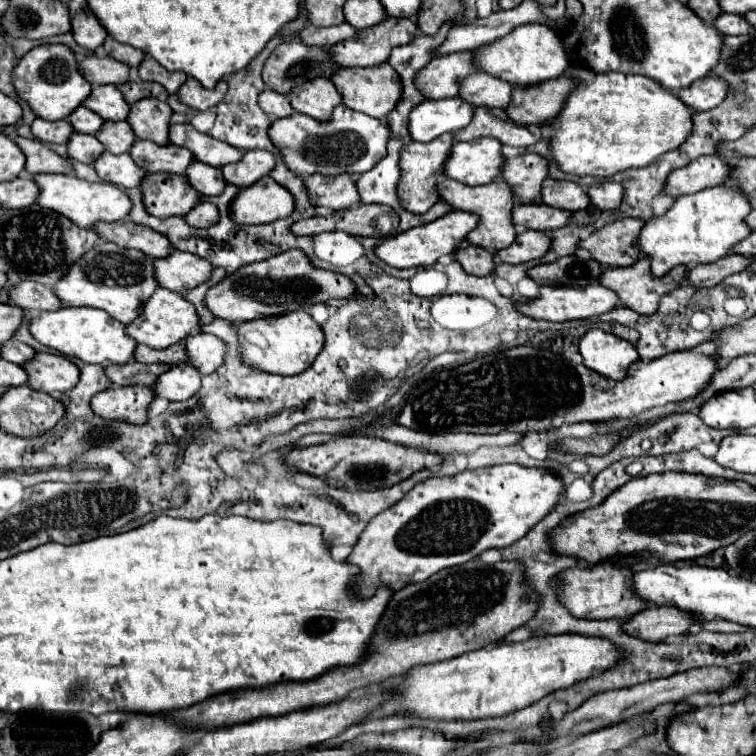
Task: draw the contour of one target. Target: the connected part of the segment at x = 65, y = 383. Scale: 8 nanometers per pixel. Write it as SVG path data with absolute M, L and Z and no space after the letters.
M37 353L21 367L27 373L31 389L49 393L55 399L77 385L77 367L63 355Z

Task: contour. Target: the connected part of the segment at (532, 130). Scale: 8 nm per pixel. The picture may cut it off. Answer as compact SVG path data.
M477 107L469 127L453 133L455 141L473 141L479 137L493 137L503 145L511 147L529 147L541 139L539 127L523 127L513 123L503 109Z

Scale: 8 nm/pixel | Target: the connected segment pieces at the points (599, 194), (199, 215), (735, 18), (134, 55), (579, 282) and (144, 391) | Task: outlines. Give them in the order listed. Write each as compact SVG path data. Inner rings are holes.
M599 183L599 185L591 185L585 191L591 199L591 205L601 209L601 211L615 211L621 205L621 185L619 183Z
M201 201L183 219L191 227L209 227L209 225L217 223L217 207L209 201Z
M721 13L717 19L715 19L715 23L713 23L713 27L717 29L717 31L721 31L721 35L745 35L745 33L749 33L749 23L745 23L745 17L741 17L741 15L731 15L731 13Z
M109 37L105 39L103 49L105 49L105 53L107 53L111 59L121 61L121 63L125 63L125 65L129 65L129 67L137 67L137 65L141 63L141 59L145 57L145 55L141 55L141 51L137 51L135 47L117 43L115 39L109 39Z
M577 255L561 257L553 263L541 263L527 269L527 275L541 285L569 285L585 287L597 281L603 267L593 259L579 259Z
M117 387L95 393L91 409L107 421L127 421L141 425L147 421L147 407L153 401L149 387Z

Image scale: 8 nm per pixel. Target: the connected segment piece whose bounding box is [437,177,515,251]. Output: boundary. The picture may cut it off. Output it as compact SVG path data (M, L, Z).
M439 177L437 179L437 193L451 207L455 207L459 211L473 213L473 215L477 215L481 219L477 223L477 227L473 231L469 231L469 235L467 235L467 241L471 245L485 247L487 251L499 251L499 249L509 247L513 243L513 239L515 239L515 227L509 221L509 211L513 209L515 203L513 203L513 195L509 195L509 187L505 187L505 181L501 181L499 177L493 179L491 183L477 185L477 187L453 181L449 177Z

